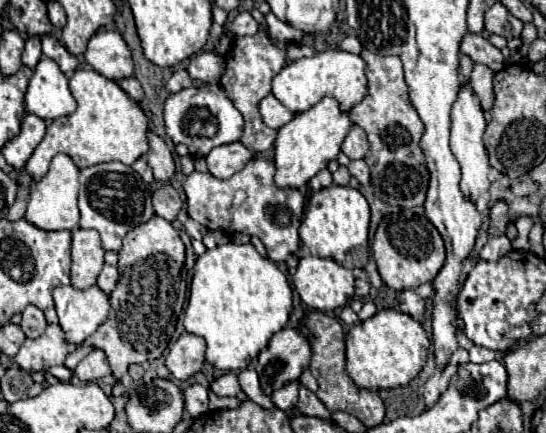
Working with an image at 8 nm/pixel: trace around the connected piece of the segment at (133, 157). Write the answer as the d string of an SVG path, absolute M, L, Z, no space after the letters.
M77 69L69 81L69 89L77 101L77 109L71 115L51 121L43 141L25 163L25 171L35 181L47 173L49 163L57 153L67 153L79 169L103 161L133 165L141 155L147 153L147 117L113 79L107 79L93 69Z

